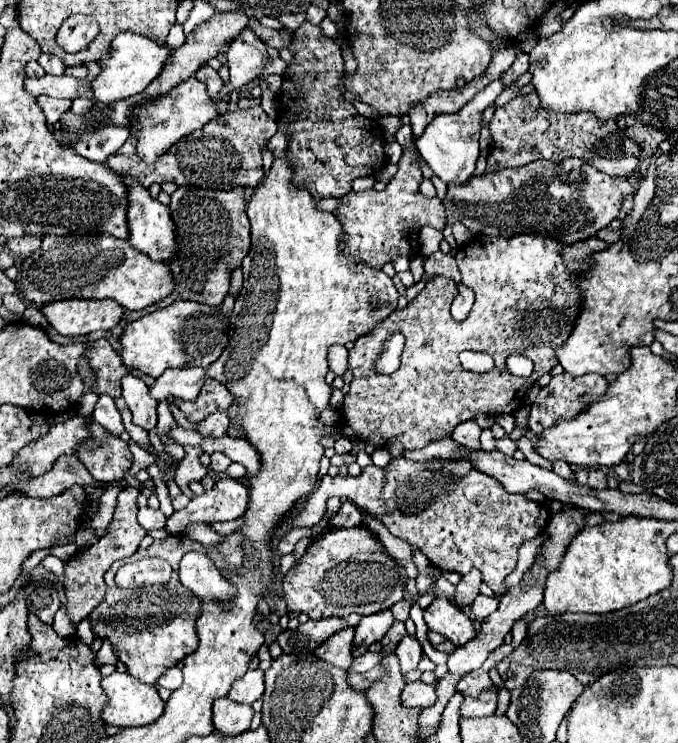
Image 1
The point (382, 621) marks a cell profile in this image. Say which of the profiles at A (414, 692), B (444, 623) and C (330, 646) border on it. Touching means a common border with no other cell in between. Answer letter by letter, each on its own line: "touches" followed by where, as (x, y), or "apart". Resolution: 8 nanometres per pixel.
A: apart
B: apart
C: touches (352, 638)

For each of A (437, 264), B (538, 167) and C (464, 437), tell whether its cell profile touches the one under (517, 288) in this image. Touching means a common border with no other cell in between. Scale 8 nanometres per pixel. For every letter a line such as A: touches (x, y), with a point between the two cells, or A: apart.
A: touches (446, 277)
B: touches (522, 234)
C: touches (460, 423)

